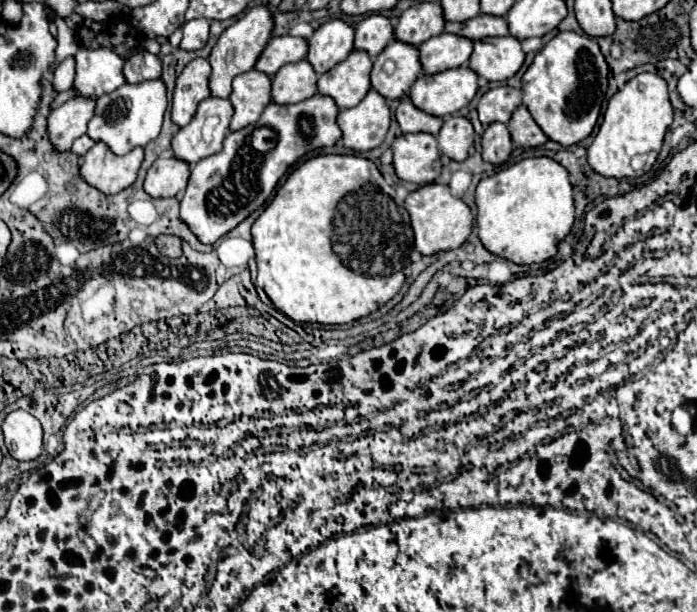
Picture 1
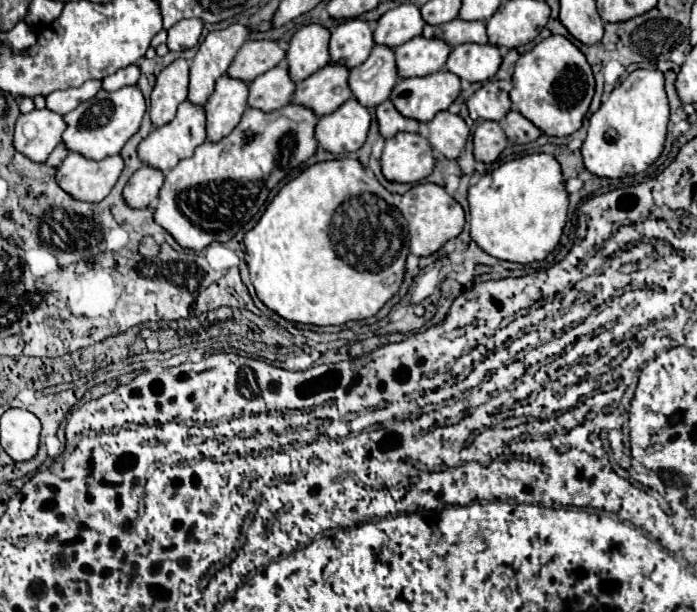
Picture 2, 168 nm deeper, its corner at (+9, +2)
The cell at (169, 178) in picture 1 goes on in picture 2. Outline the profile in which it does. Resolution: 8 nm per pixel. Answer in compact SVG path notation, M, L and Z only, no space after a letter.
M140 167L124 187L124 199L130 207L152 207L164 185L164 173L156 167Z

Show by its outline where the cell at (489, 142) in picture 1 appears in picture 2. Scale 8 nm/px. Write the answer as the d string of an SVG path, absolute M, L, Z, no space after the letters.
M482 121L474 131L474 157L482 163L494 163L506 147L506 135L496 121Z

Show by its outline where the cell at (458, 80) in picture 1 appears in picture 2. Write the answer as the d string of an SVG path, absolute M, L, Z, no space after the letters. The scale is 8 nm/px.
M444 69L426 77L400 79L390 101L402 115L428 123L436 113L446 111L460 91L460 77Z

